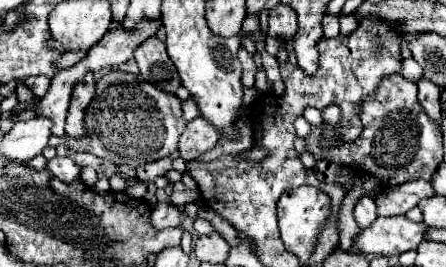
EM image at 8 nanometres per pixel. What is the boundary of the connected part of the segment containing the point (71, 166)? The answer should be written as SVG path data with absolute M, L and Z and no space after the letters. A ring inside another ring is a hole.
M54 157L48 161L46 169L64 183L78 179L78 175L80 175L80 167L70 157Z

